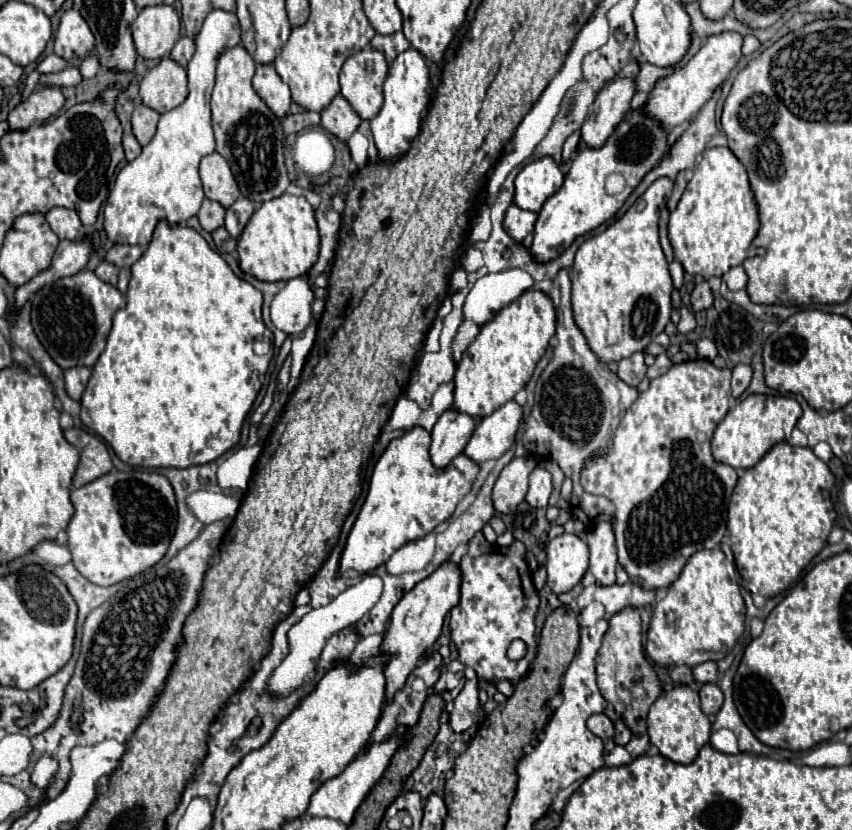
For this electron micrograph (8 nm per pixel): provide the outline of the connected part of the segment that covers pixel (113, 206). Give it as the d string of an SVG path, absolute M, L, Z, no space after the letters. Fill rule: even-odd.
M215 9L207 15L199 35L195 37L197 51L187 65L189 95L185 103L161 115L155 137L143 147L143 153L137 159L129 161L119 171L115 187L107 197L107 205L103 209L105 231L113 243L129 243L145 249L159 221L179 225L197 215L203 201L197 167L205 155L215 151L209 107L211 91L215 85L215 65L227 49L239 45L239 37L241 27L235 13Z

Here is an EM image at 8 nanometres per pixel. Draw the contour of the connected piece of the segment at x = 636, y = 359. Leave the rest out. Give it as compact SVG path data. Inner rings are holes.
M633 353L631 357L619 361L617 375L621 381L625 381L631 387L637 387L645 377L645 373L647 373L647 365L643 361L643 353Z

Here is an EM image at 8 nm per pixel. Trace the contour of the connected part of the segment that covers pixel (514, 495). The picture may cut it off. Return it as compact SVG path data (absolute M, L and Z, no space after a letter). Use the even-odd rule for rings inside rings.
M515 457L499 475L493 487L493 507L495 513L507 515L517 509L517 505L525 499L529 473L537 467L533 457Z

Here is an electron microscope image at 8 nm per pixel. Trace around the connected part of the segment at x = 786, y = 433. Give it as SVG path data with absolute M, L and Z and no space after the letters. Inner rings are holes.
M753 394L745 397L735 409L731 409L725 419L717 425L711 449L713 457L733 469L749 469L753 467L773 445L787 441L791 437L793 427L801 417L801 405L783 395Z

